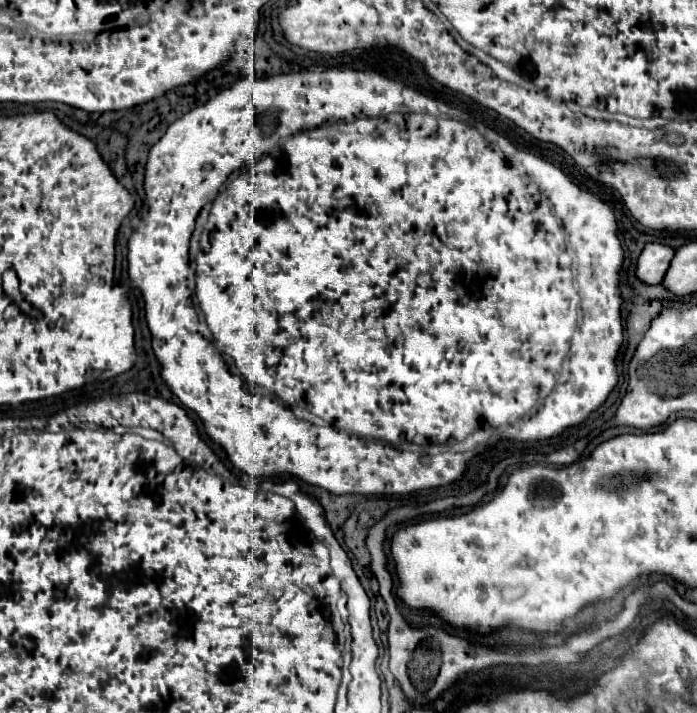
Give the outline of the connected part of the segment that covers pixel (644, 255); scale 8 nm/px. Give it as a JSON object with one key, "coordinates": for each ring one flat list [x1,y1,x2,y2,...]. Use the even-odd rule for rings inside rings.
{"coordinates":[[657,243,647,245,639,255,635,277,645,285,659,285,663,281,665,271,669,269,669,261,673,259,673,253,675,251,665,245,657,245]]}

